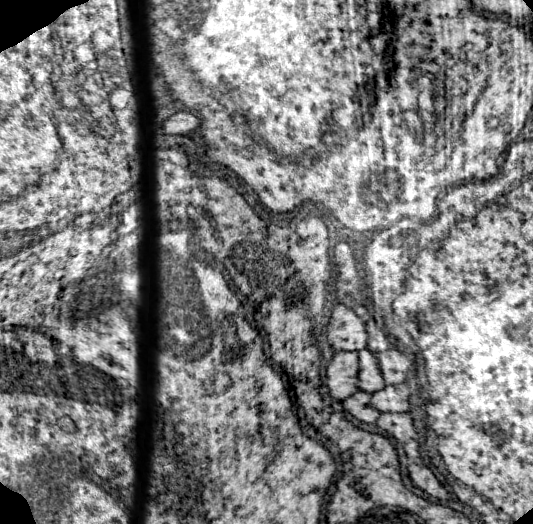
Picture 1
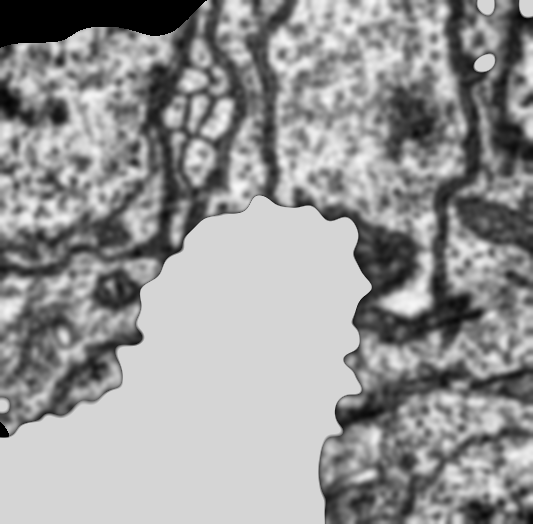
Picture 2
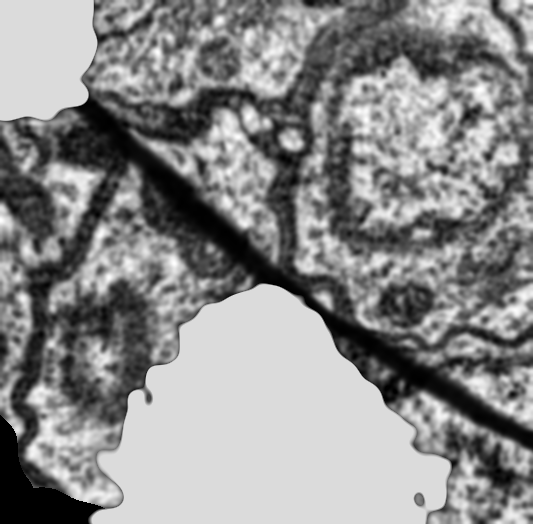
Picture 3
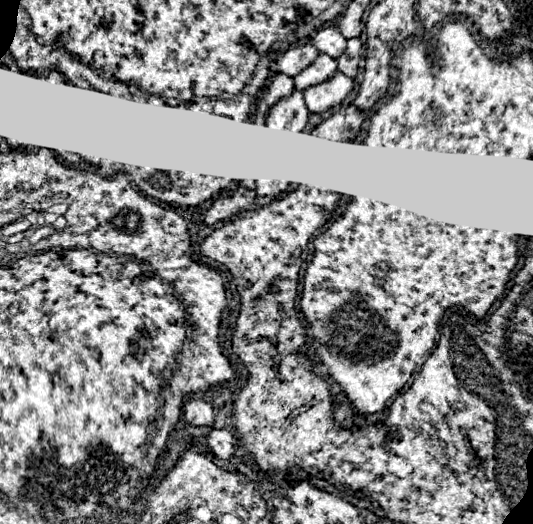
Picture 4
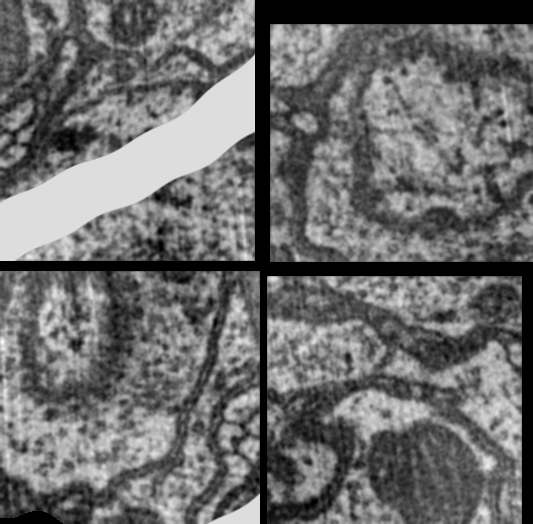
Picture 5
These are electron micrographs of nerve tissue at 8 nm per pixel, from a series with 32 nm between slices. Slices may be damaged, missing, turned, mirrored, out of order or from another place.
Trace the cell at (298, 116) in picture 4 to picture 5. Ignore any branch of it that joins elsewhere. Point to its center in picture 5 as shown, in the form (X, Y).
(18, 115)

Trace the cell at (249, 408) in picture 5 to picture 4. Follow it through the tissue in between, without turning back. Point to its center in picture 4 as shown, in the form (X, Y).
(323, 95)

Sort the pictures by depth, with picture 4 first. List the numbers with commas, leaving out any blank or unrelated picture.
4, 2, 1, 3, 5

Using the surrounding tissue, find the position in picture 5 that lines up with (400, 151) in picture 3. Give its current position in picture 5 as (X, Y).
(417, 148)

